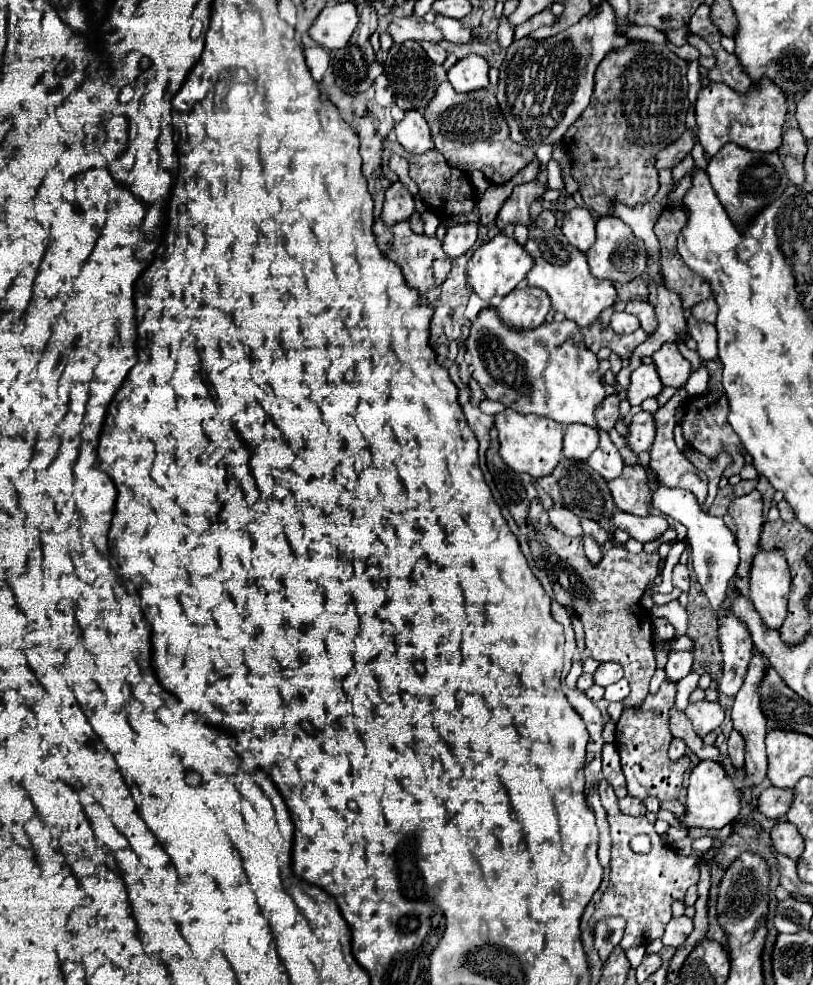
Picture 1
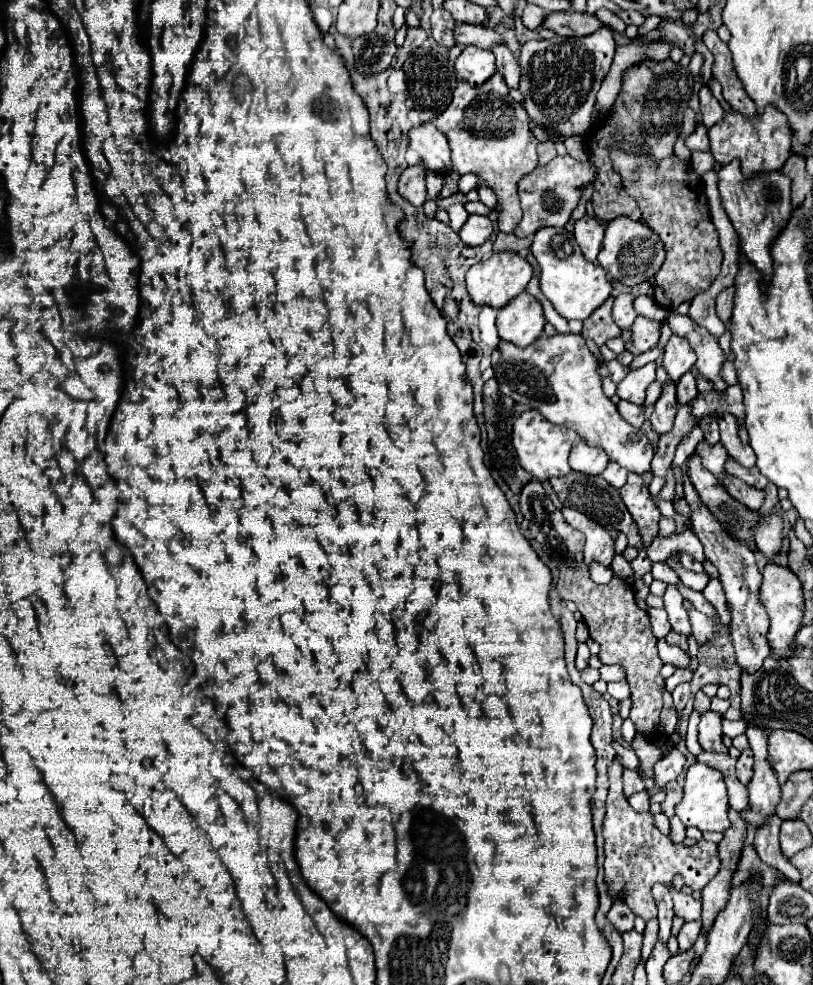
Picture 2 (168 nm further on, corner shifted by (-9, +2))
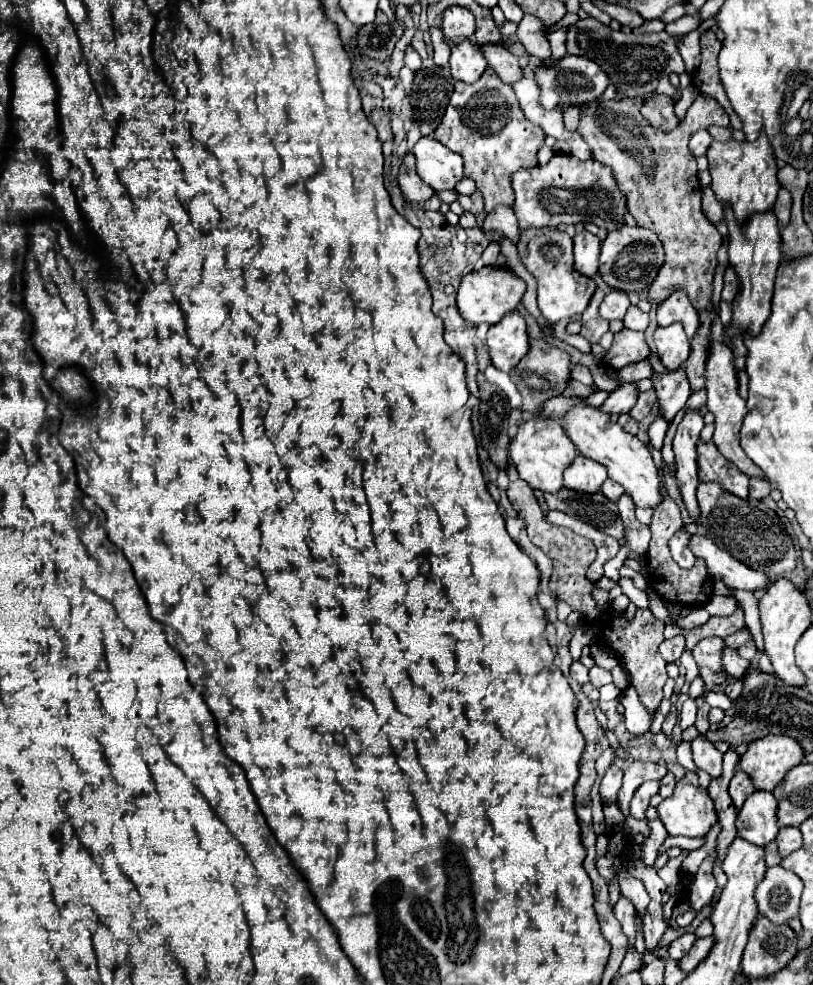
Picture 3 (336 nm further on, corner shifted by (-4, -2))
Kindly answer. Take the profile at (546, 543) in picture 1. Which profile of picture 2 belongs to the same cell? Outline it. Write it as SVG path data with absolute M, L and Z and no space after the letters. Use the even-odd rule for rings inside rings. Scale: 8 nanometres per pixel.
M532 480L524 486L520 494L520 512L530 522L530 534L532 538L550 554L552 562L560 570L558 578L558 594L562 600L572 600L578 606L578 612L582 614L590 638L600 644L598 658L602 664L620 664L626 670L626 680L630 684L632 692L632 710L630 720L636 724L636 730L640 732L654 732L654 728L660 722L660 710L662 710L662 686L664 678L660 676L662 660L658 658L656 650L656 636L652 634L648 612L638 608L634 598L634 588L626 580L610 580L608 584L596 584L590 578L588 566L584 564L582 550L584 550L584 536L576 528L570 528L566 524L562 512L552 504L552 500L546 496L542 484L538 480Z

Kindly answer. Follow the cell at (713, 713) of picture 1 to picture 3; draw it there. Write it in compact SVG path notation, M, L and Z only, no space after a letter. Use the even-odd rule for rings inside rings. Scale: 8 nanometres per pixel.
M703 736L695 738L691 742L691 746L693 746L693 762L697 764L697 768L705 770L711 778L719 778L721 776L723 754L709 740L705 740Z

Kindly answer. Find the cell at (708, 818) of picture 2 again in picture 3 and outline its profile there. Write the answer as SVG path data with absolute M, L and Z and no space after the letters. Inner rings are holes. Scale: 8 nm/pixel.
M687 772L677 782L675 792L657 806L657 814L659 814L659 820L663 822L663 826L667 828L669 836L705 836L711 830L711 826L717 822L717 812L715 812L713 800L707 794L707 790L703 790L699 786L697 774L693 774L693 772Z

